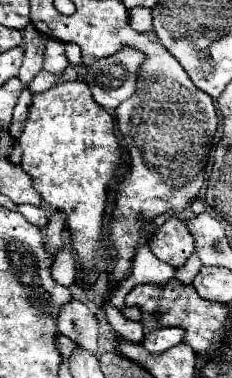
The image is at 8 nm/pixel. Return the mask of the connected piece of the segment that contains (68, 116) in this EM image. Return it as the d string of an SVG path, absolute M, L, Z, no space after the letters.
M62 81L42 93L36 93L30 105L30 115L26 129L20 135L20 145L24 149L22 169L32 177L34 189L42 195L42 201L50 207L66 213L68 229L72 235L72 245L84 263L86 273L92 273L92 259L100 249L102 237L102 217L108 201L108 185L114 179L114 171L120 165L120 147L114 135L114 119L106 109L94 105L90 89L84 81Z

